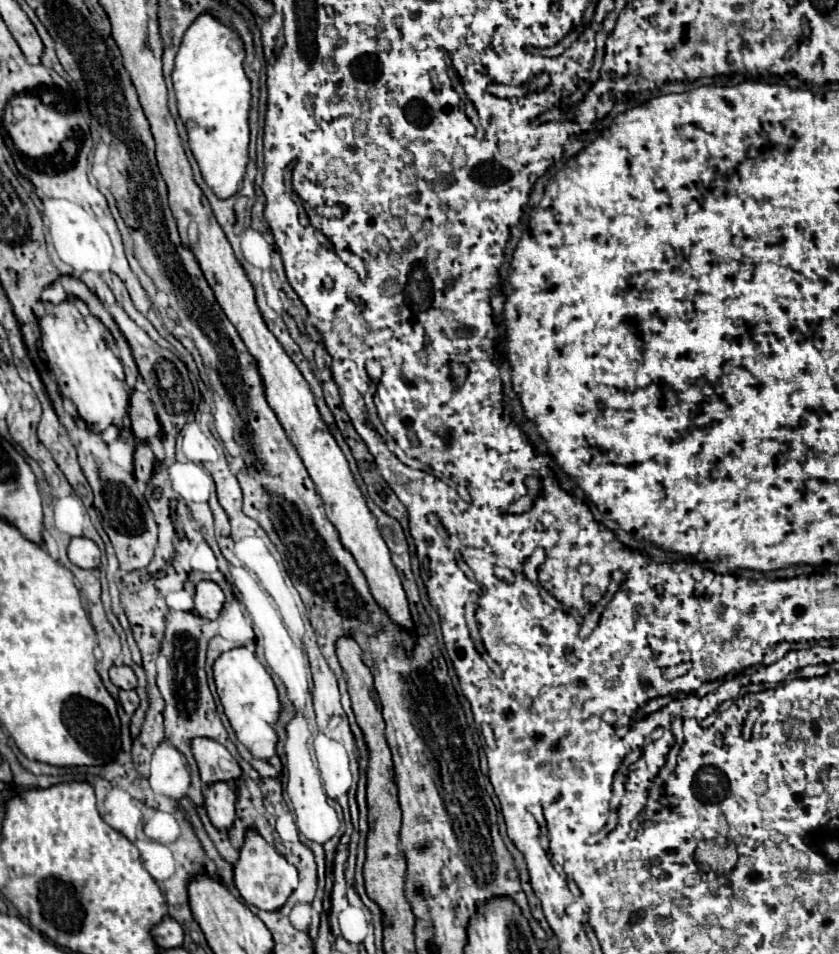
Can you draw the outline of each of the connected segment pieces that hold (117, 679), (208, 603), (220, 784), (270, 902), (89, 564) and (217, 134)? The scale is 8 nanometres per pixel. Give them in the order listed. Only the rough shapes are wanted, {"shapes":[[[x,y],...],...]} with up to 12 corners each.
{"shapes":[[[126,665],[112,667],[110,679],[120,689],[134,689],[136,675]],[[200,581],[194,613],[216,619],[224,593],[214,581]],[[226,781],[204,787],[210,821],[226,831],[234,823],[236,793]],[[246,829],[234,885],[246,903],[276,911],[298,871]],[[74,537],[68,559],[80,569],[100,567],[100,549],[86,537]],[[204,11],[172,71],[204,181],[238,191],[252,85],[232,27]]]}

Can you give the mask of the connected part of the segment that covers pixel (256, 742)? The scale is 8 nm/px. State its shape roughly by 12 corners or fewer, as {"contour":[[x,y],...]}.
{"contour":[[246,647],[222,653],[214,683],[238,741],[276,753],[280,701]]}

